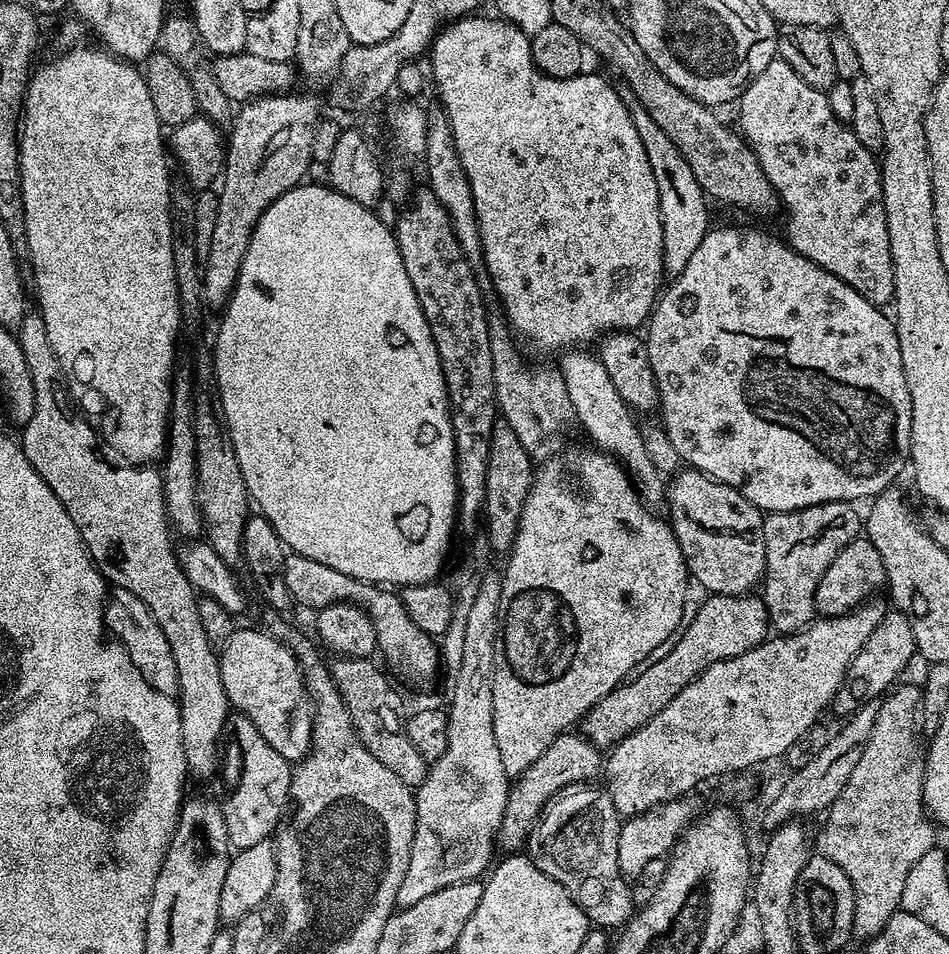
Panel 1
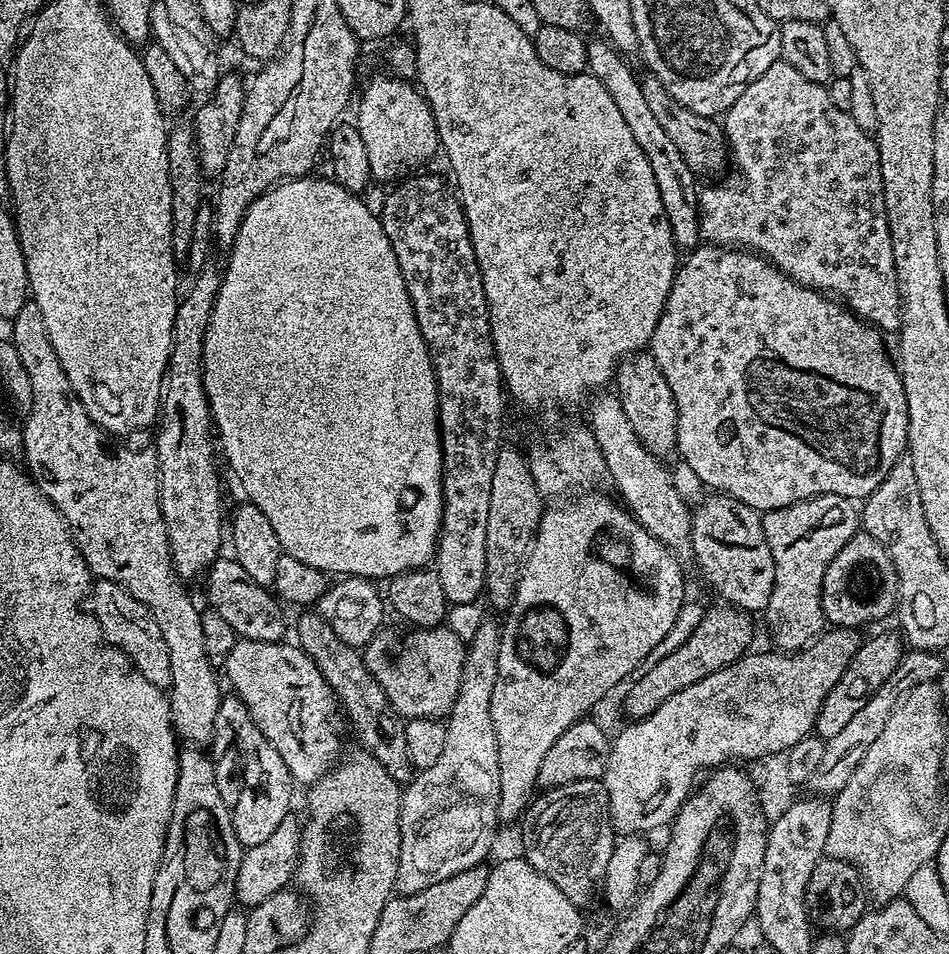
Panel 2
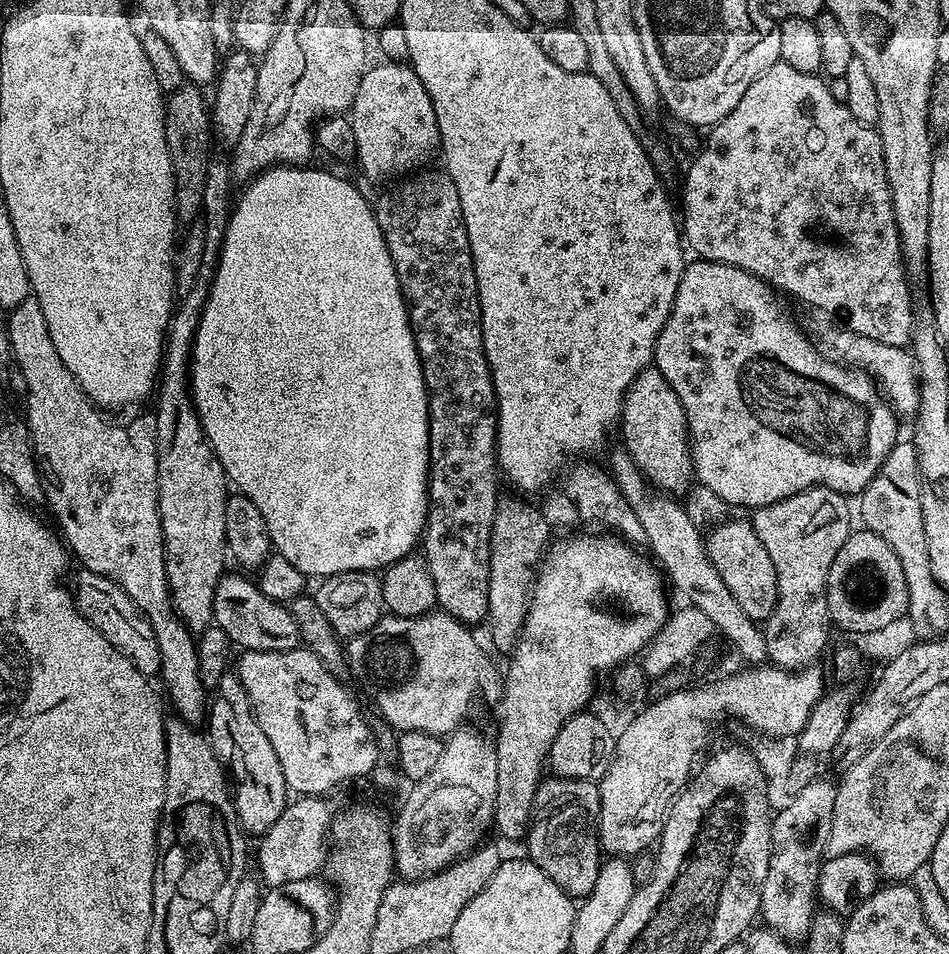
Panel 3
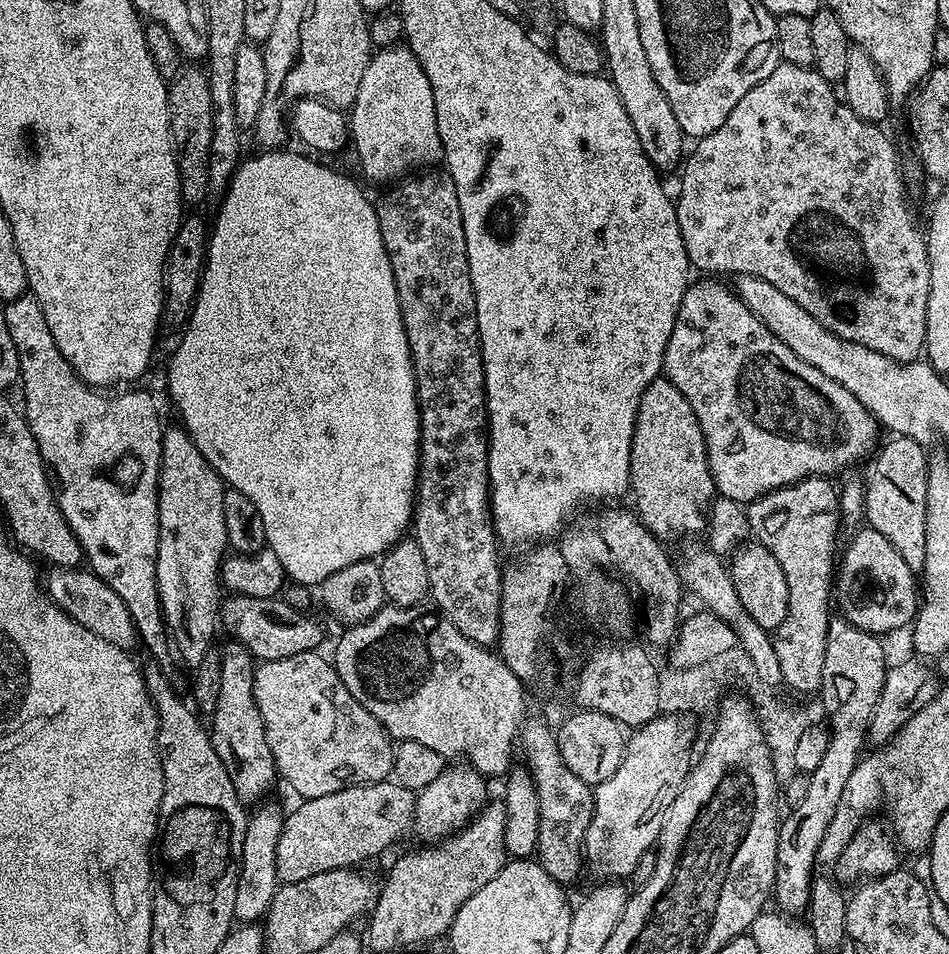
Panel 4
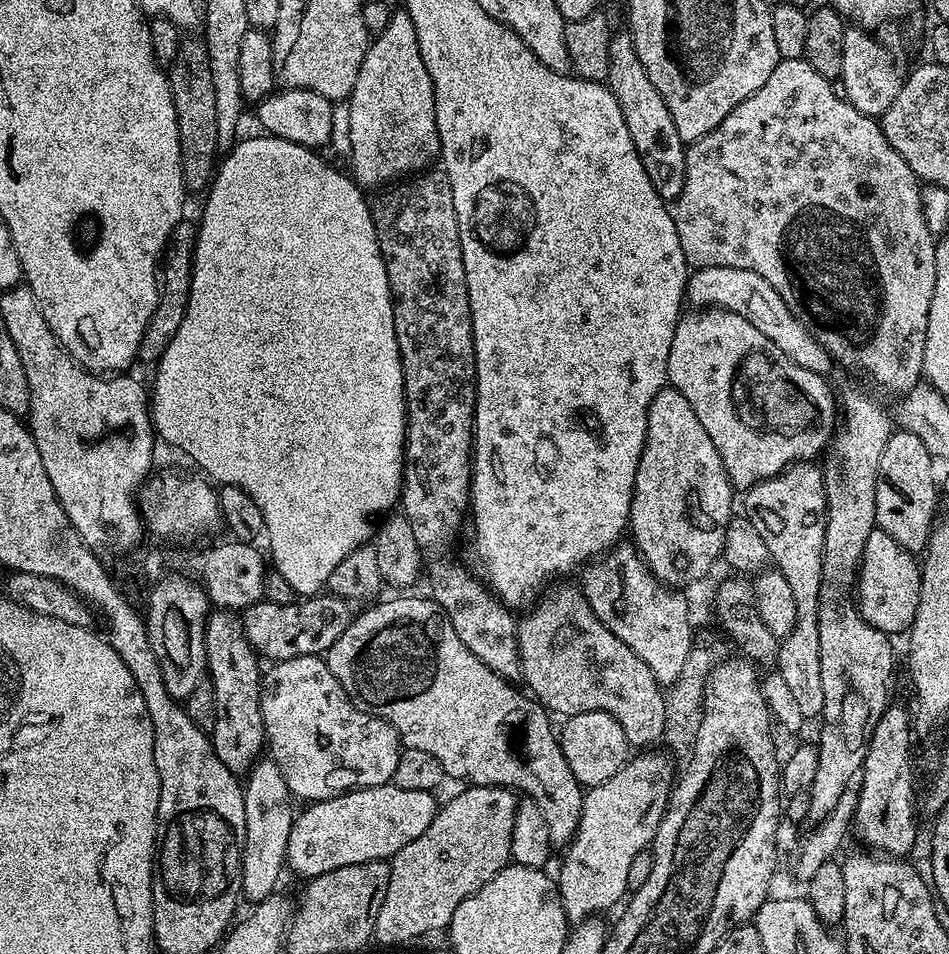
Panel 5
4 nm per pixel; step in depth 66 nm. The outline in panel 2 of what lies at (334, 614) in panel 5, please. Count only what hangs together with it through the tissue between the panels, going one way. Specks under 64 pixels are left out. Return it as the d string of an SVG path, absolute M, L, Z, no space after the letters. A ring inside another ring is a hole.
M218 558L209 564L203 577L204 592L208 595L207 607L217 612L236 631L239 639L254 642L283 641L284 616L280 613L281 605L277 597L269 589L258 586L258 582L254 582L254 578L250 578L250 574L246 574L246 570L242 570L234 558L224 559Z

